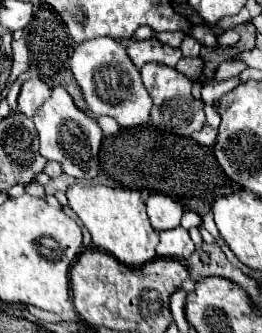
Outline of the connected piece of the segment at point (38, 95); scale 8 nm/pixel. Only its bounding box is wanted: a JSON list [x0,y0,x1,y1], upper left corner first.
[18,78,50,118]

